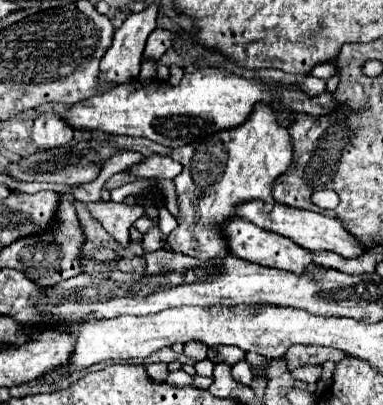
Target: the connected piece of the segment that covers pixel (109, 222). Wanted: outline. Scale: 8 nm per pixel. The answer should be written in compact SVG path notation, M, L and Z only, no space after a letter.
M95 201L87 203L89 213L93 219L97 219L109 235L115 237L115 241L123 247L129 245L129 227L145 213L143 207L129 207L125 203L113 203L113 201Z

